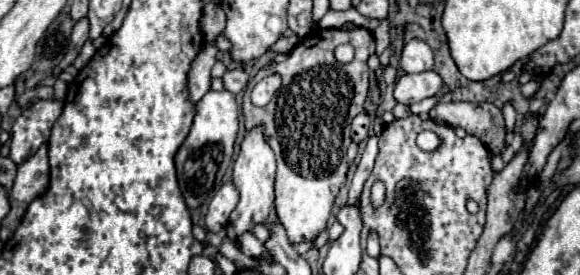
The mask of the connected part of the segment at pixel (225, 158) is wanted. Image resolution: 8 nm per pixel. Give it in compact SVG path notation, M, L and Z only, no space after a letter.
M208 91L198 103L196 103L196 117L194 125L186 137L186 141L180 145L176 153L176 173L178 173L178 185L186 199L188 207L198 207L204 201L212 197L214 191L220 189L222 177L232 161L234 141L238 135L238 105L230 91Z

